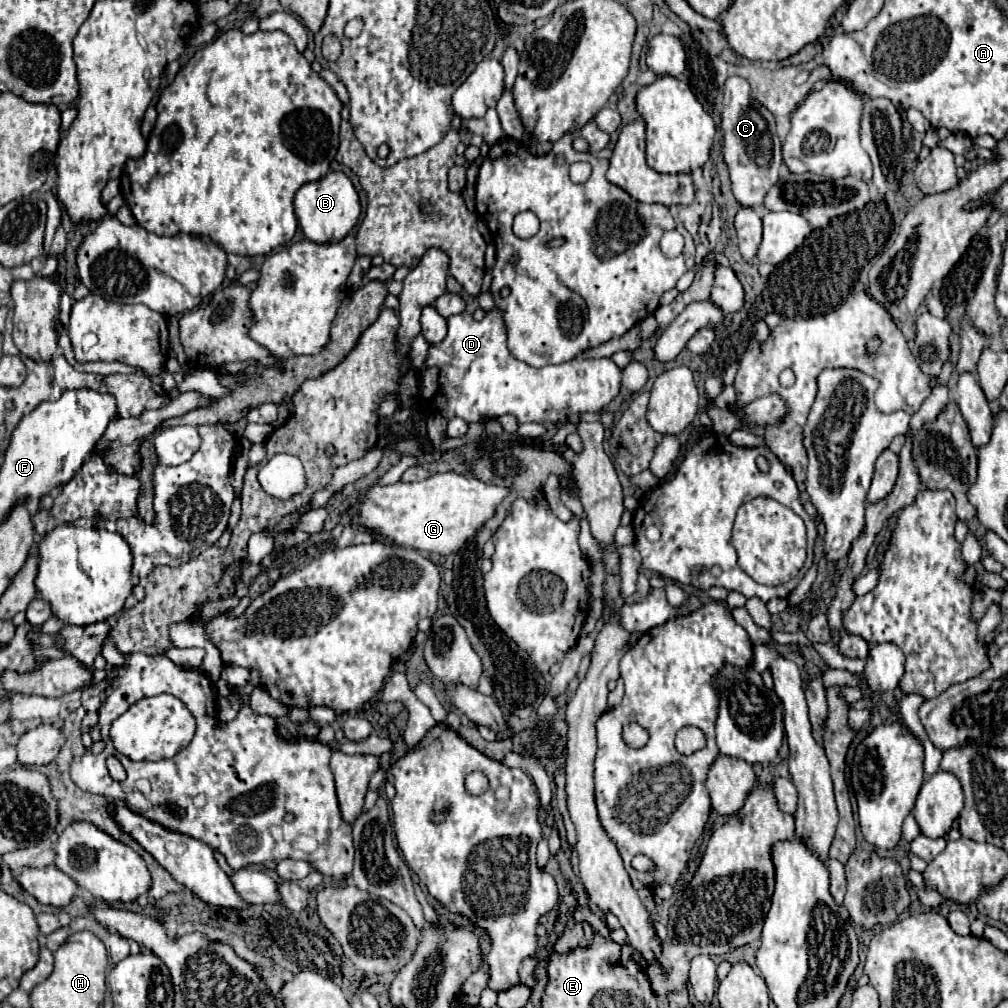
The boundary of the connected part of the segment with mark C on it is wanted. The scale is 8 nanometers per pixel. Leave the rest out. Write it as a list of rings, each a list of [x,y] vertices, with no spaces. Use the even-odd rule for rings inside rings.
[[[730,77],[724,85],[724,159],[732,177],[732,191],[740,205],[760,207],[764,195],[778,181],[778,169],[782,163],[780,139],[776,135],[776,121],[772,113],[756,103],[750,95],[750,85],[742,77]]]

